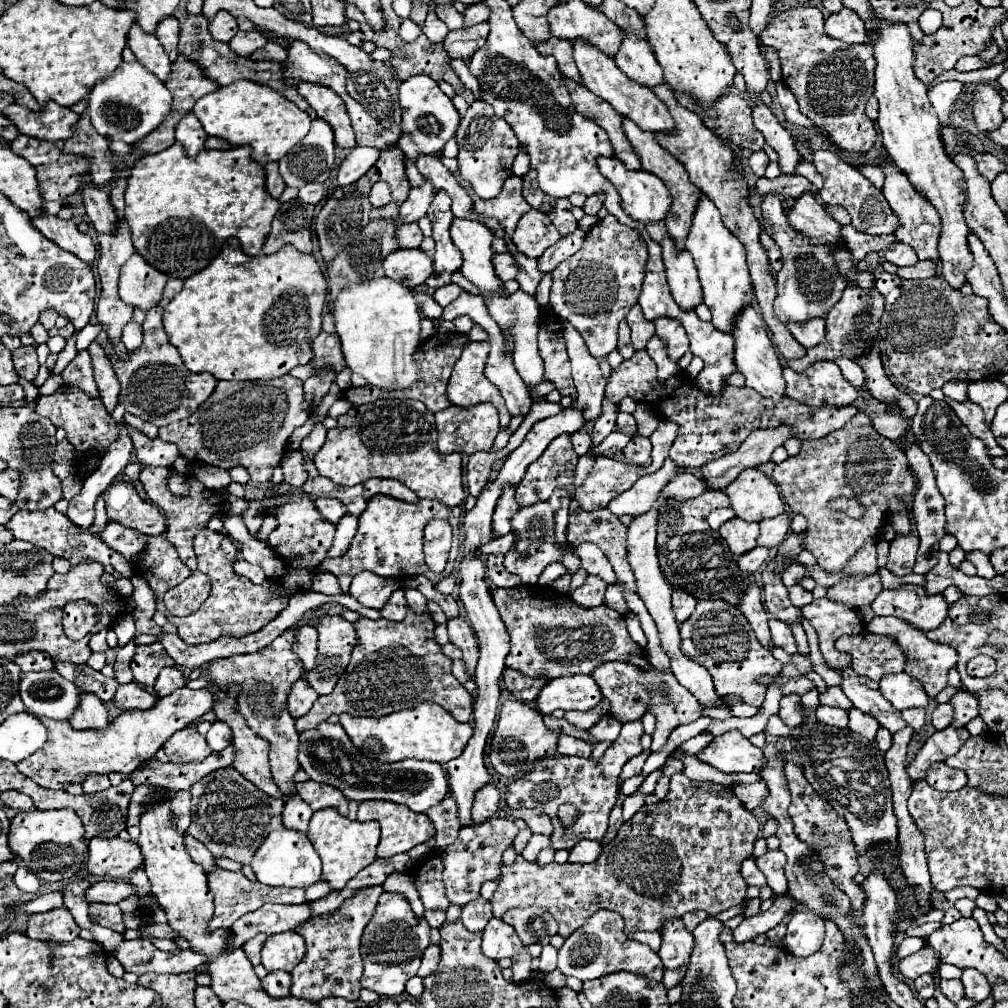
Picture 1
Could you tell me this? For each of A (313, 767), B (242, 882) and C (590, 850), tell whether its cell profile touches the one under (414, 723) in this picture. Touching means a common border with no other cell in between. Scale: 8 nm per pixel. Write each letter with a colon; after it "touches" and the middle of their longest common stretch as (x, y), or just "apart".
A: touches (383, 760)
B: apart
C: apart

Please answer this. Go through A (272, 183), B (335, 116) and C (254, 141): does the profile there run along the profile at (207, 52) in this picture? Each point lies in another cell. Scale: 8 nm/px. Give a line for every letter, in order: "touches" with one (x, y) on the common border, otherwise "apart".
A: apart
B: touches (303, 96)
C: touches (268, 86)

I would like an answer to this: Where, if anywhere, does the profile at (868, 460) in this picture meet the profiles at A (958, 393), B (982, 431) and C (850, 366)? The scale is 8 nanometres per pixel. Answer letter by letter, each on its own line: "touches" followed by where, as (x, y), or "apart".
A: apart
B: apart
C: apart

